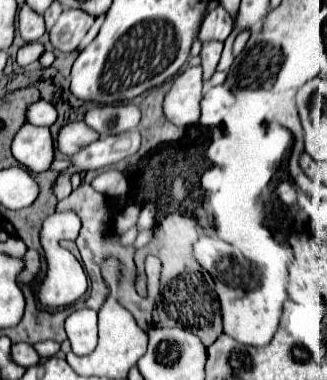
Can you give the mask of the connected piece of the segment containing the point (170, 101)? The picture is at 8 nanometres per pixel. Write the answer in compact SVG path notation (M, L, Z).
M202 66L186 68L182 74L178 74L172 82L172 90L166 94L164 100L164 114L166 118L176 126L192 126L200 120L200 102L202 102Z

